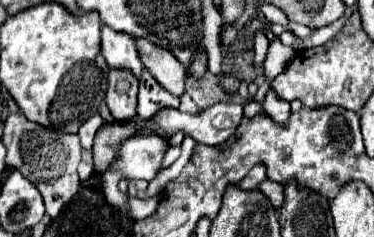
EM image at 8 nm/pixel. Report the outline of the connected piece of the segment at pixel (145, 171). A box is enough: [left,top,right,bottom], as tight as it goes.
[101,135,167,217]

